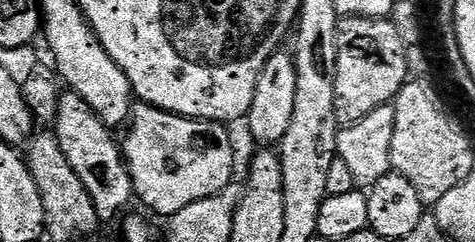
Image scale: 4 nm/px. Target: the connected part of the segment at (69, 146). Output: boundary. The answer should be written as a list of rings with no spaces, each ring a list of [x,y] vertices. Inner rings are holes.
[[[65,91],[61,93],[58,103],[55,136],[59,147],[63,147],[63,155],[67,155],[67,163],[71,163],[83,187],[87,187],[87,195],[94,200],[95,211],[99,211],[102,222],[116,222],[130,208],[128,205],[134,204],[135,194],[122,146],[118,138],[117,141],[113,138],[116,137],[114,130],[107,128],[79,95]]]

